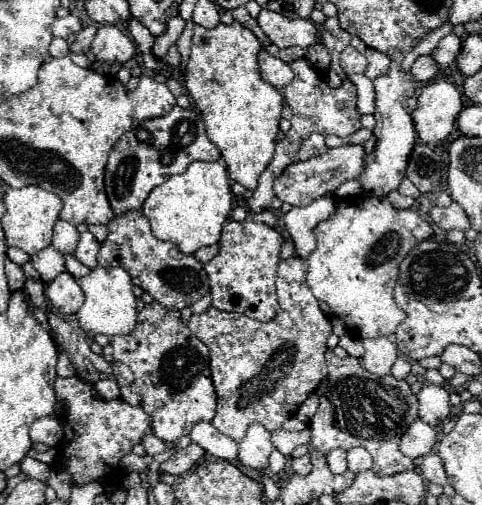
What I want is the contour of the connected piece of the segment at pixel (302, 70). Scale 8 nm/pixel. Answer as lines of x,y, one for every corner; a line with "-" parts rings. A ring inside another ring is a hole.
298,58
290,64
292,72
294,72
294,78
292,82
282,90
284,94
284,102
292,106
294,110
294,118
290,120
292,122
292,128
284,134
282,140
276,142
276,150
274,150
274,156
268,164
268,172
272,172
274,176
278,176
298,154
298,148
302,144
302,140
306,138
306,132
318,132
318,134
334,134
338,138
348,138
350,134
358,132
362,128
360,124
360,112
358,112
358,106
354,104
354,84
352,82
344,82
344,86
332,90
328,88
324,76
316,70
312,70
312,67
306,58

